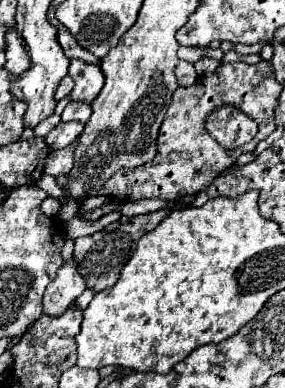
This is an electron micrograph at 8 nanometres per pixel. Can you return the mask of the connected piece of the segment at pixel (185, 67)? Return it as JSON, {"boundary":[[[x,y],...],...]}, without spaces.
{"boundary":[[[179,61],[174,72],[180,86],[187,86],[198,78],[194,65],[187,61]]]}

